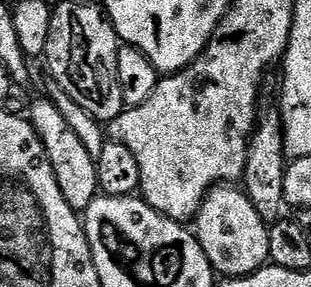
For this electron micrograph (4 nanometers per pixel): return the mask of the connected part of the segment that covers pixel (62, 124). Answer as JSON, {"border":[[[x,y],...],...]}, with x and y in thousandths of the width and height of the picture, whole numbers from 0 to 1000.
{"border":[[[135,338],[103,359],[103,376],[84,387],[87,411],[129,470],[135,505],[148,519],[148,547],[174,589],[174,617],[186,631],[186,659],[199,659],[199,686],[212,686],[212,714],[251,742],[283,732],[283,721],[325,676],[315,603],[309,599],[309,540],[270,502],[244,443],[228,443],[199,394],[186,387],[164,345]]]}

